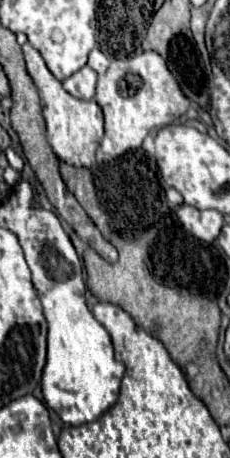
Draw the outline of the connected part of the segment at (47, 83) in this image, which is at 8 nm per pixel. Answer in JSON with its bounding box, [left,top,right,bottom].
[23,43,103,167]

